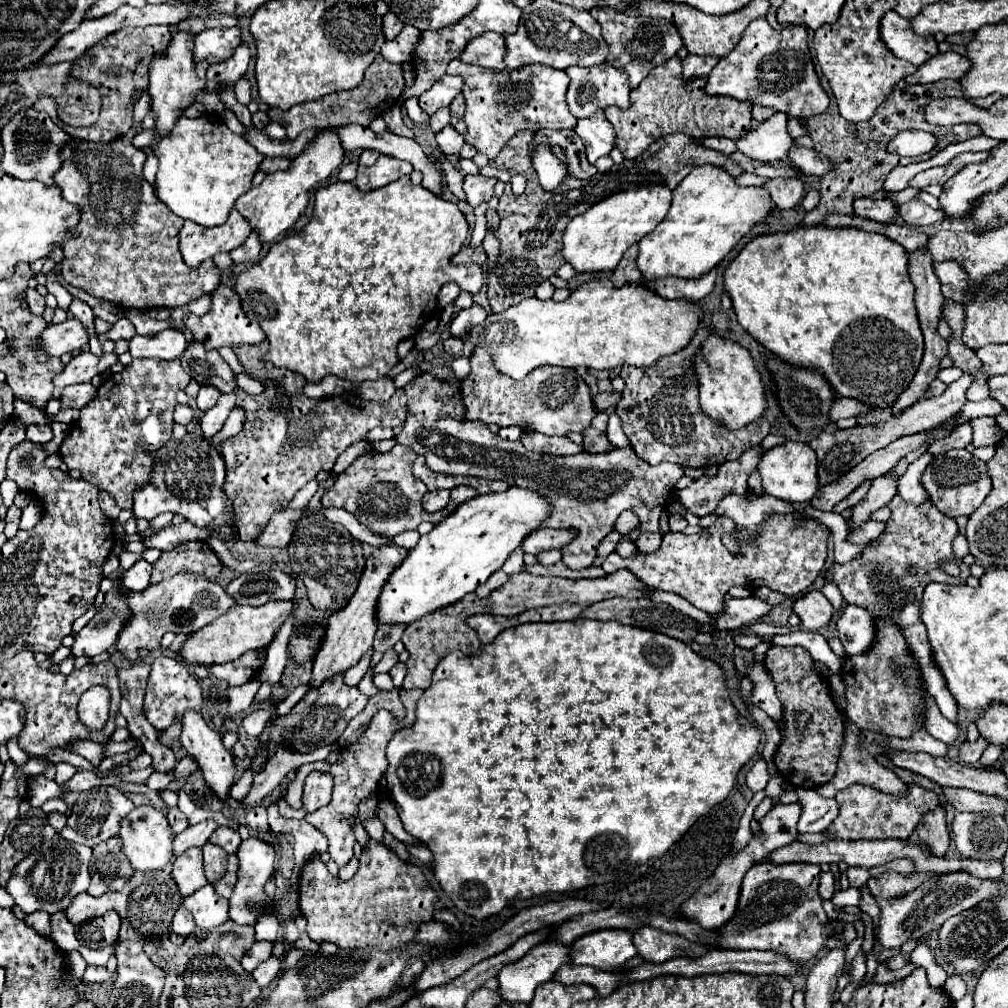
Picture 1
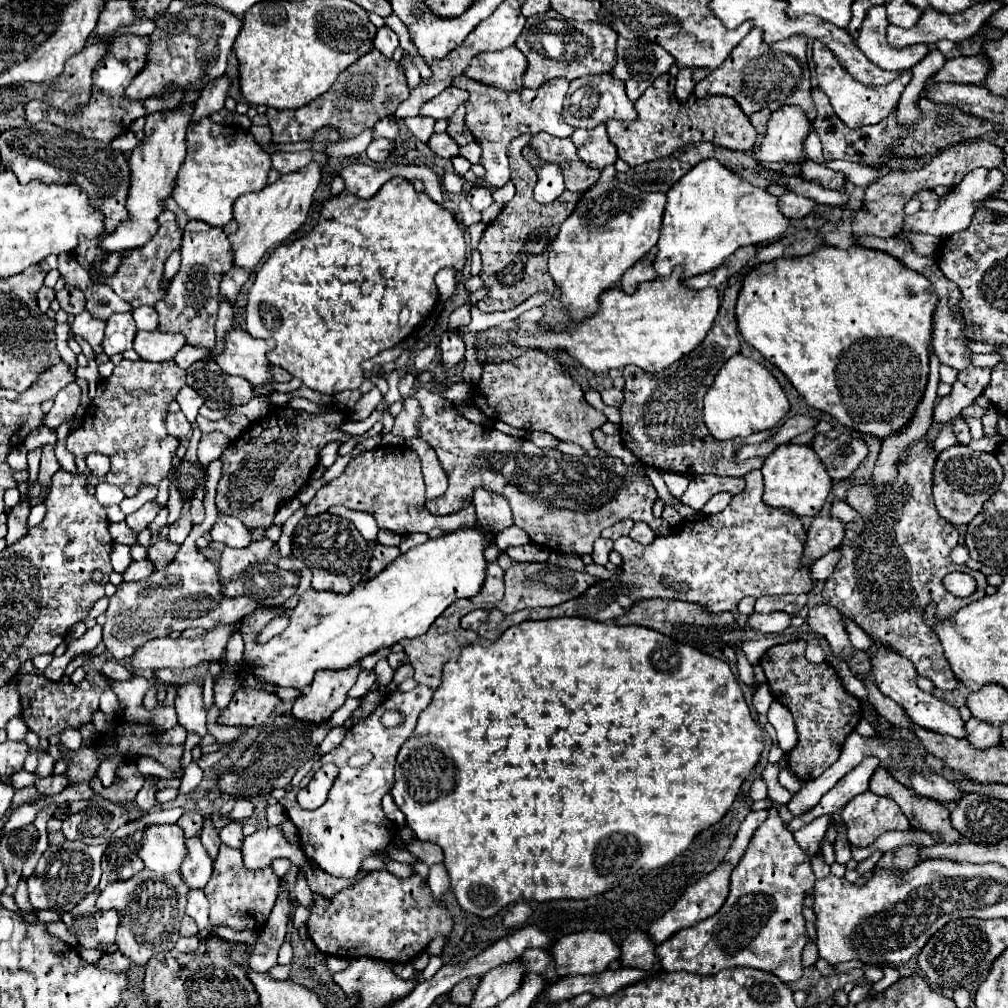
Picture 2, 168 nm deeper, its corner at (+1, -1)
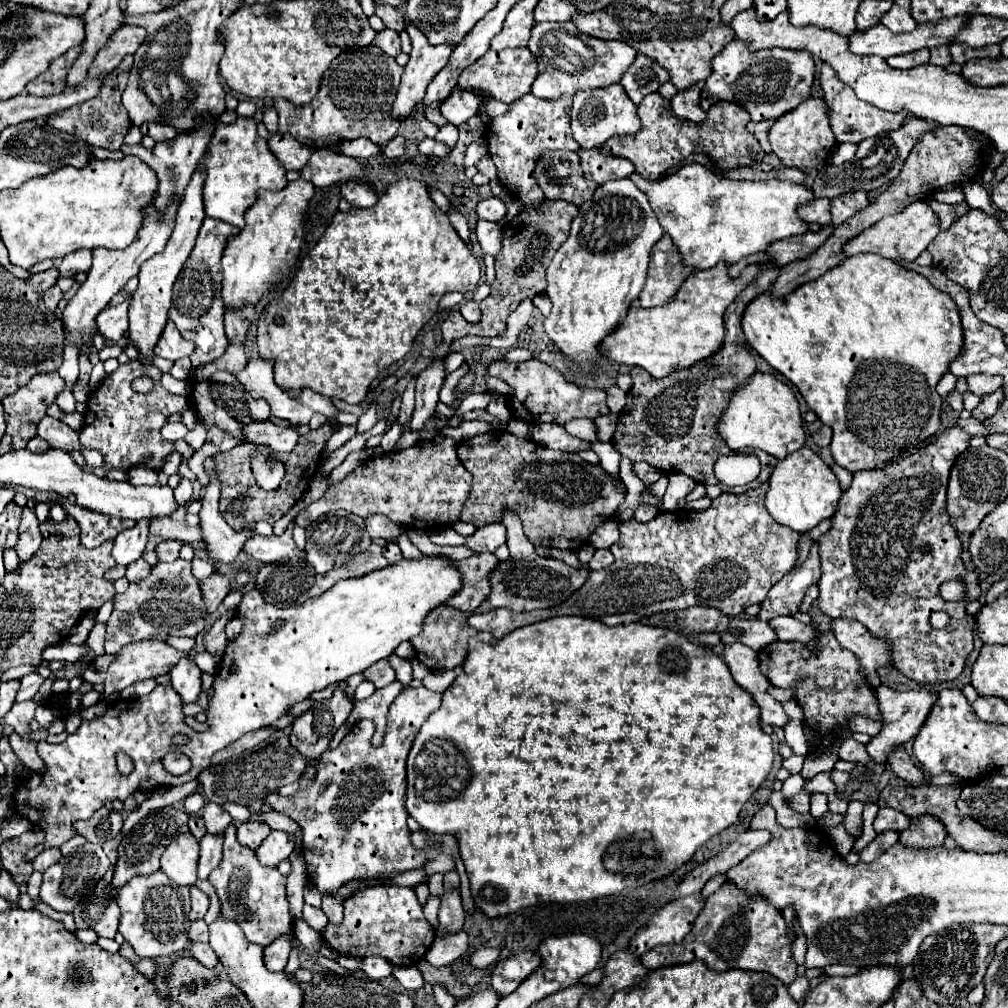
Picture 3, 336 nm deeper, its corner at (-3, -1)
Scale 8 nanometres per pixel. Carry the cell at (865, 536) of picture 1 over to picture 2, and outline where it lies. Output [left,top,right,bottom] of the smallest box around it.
[810,548,840,582]

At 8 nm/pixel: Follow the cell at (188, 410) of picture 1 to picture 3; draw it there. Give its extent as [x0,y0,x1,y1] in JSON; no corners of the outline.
[162,422,188,442]

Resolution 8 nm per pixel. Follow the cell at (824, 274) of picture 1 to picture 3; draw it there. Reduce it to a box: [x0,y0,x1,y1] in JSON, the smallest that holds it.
[742,254,962,472]

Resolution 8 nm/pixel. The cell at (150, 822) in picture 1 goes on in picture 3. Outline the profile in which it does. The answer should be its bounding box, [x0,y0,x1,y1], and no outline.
[160,832,198,886]

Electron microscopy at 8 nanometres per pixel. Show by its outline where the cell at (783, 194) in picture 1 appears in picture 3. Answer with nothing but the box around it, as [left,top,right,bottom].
[798,198,830,224]

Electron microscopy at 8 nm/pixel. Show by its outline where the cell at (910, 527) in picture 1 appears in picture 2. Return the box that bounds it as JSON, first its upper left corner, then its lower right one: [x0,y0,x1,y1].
[822,438,986,690]

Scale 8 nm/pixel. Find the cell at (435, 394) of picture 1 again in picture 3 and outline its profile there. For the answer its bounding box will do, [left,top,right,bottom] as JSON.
[456,430,626,550]

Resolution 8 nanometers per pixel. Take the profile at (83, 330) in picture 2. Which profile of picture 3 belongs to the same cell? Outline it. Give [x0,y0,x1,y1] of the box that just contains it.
[96,292,130,344]

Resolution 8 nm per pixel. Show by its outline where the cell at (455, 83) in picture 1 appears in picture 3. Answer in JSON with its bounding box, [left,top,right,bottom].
[440,90,482,126]

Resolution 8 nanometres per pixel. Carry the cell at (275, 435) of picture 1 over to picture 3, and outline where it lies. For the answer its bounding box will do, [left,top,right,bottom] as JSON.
[214,424,326,530]

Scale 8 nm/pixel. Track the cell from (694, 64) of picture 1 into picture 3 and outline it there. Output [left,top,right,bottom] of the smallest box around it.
[672,88,706,122]

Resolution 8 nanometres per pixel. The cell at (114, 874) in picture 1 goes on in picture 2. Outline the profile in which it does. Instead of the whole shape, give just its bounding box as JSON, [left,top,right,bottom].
[100,826,148,890]

